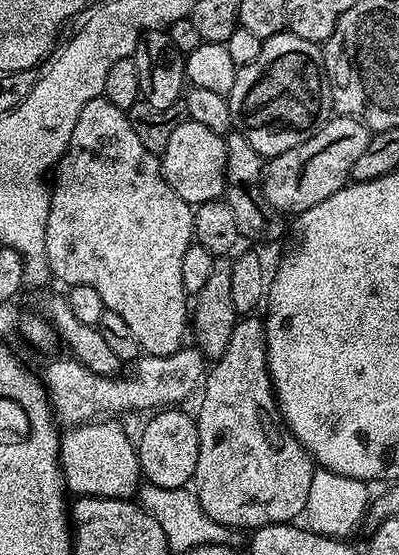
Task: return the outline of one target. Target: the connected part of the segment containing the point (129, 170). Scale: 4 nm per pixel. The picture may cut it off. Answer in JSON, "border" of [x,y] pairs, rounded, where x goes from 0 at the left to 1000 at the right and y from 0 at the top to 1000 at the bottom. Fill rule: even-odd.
{"border":[[[256,177],[223,184],[213,198],[203,198],[203,213],[193,227],[183,227],[183,249],[173,249],[168,274],[150,285],[135,305],[138,339],[125,341],[128,362],[123,364],[123,393],[113,407],[113,450],[118,452],[118,483],[158,515],[180,512],[221,512],[253,530],[253,544],[263,544],[268,560],[296,566],[323,587],[323,596],[343,607],[351,629],[373,641],[421,641],[461,625],[459,604],[474,598],[474,530],[454,508],[454,465],[464,465],[464,450],[484,436],[489,423],[489,384],[481,369],[474,369],[419,333],[409,319],[404,288],[391,276],[363,270],[353,249],[333,234],[316,200],[283,184]]]}

